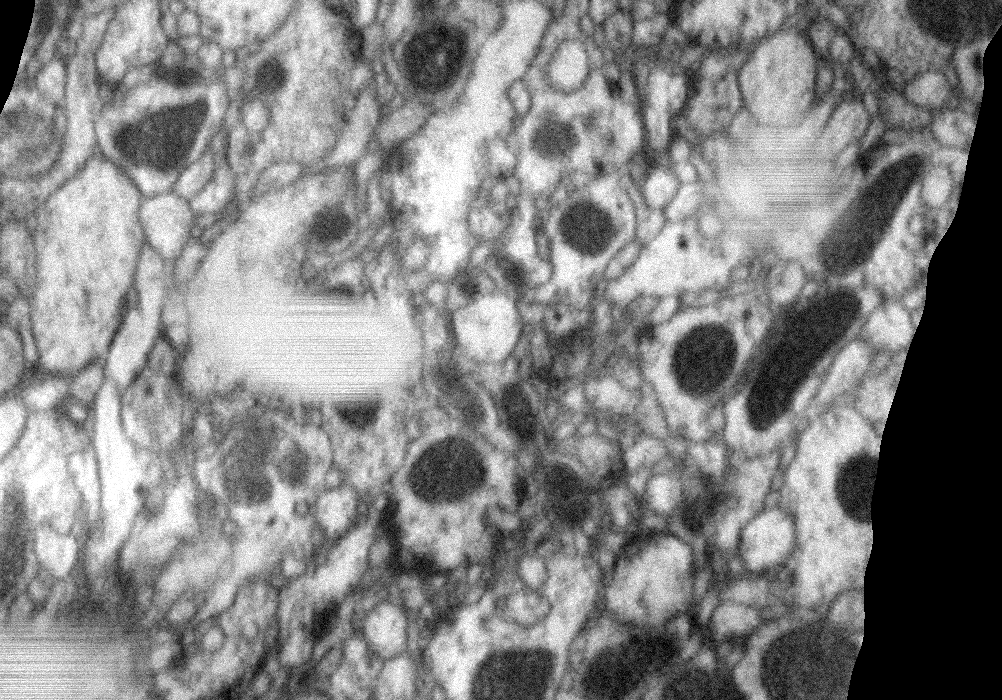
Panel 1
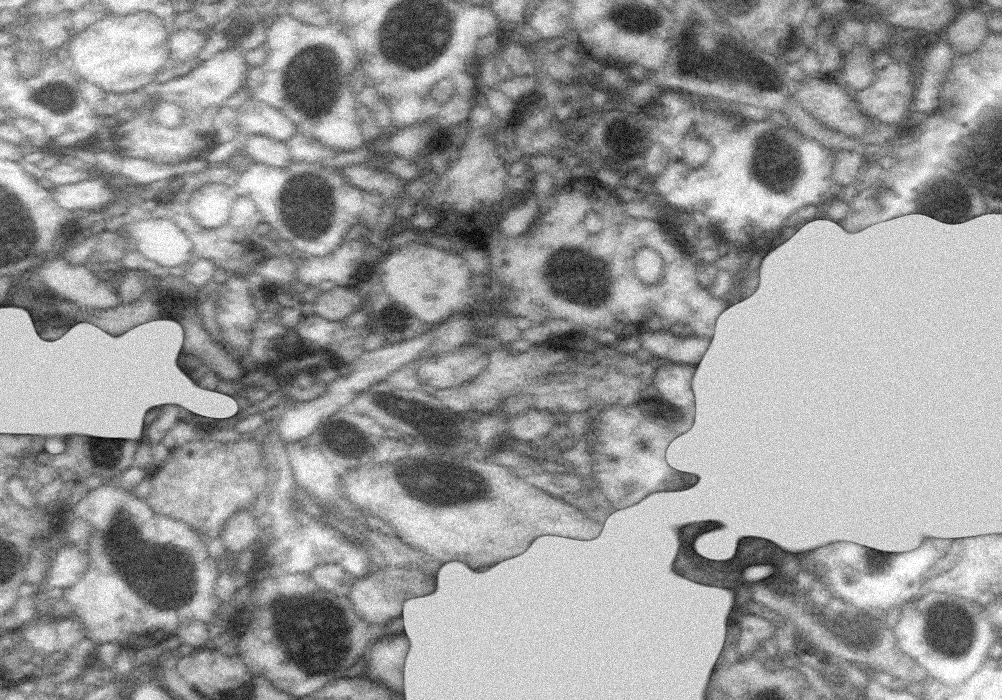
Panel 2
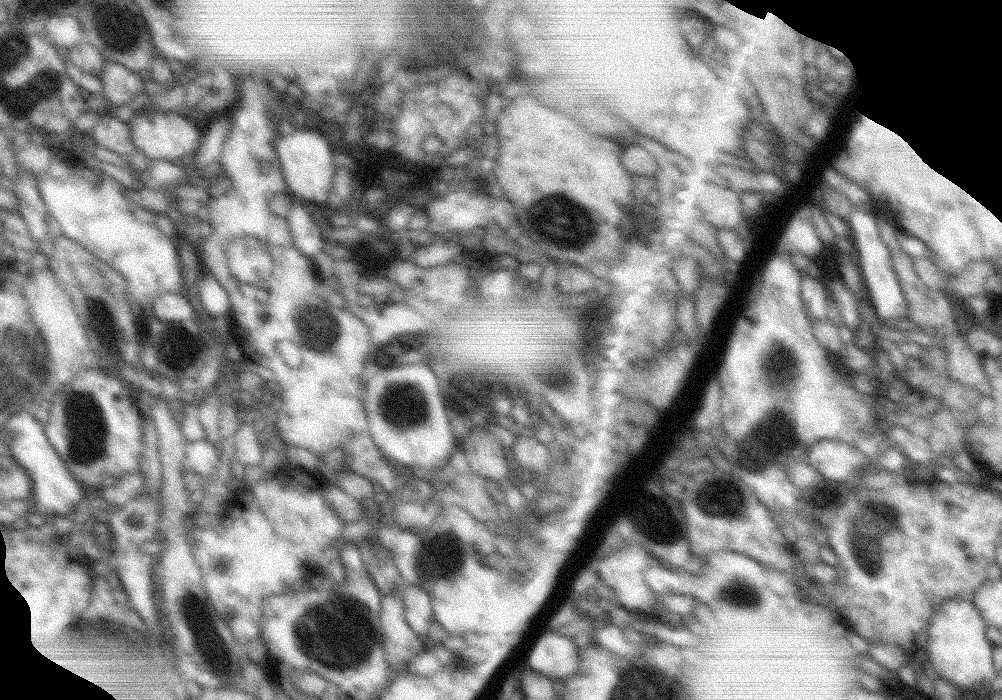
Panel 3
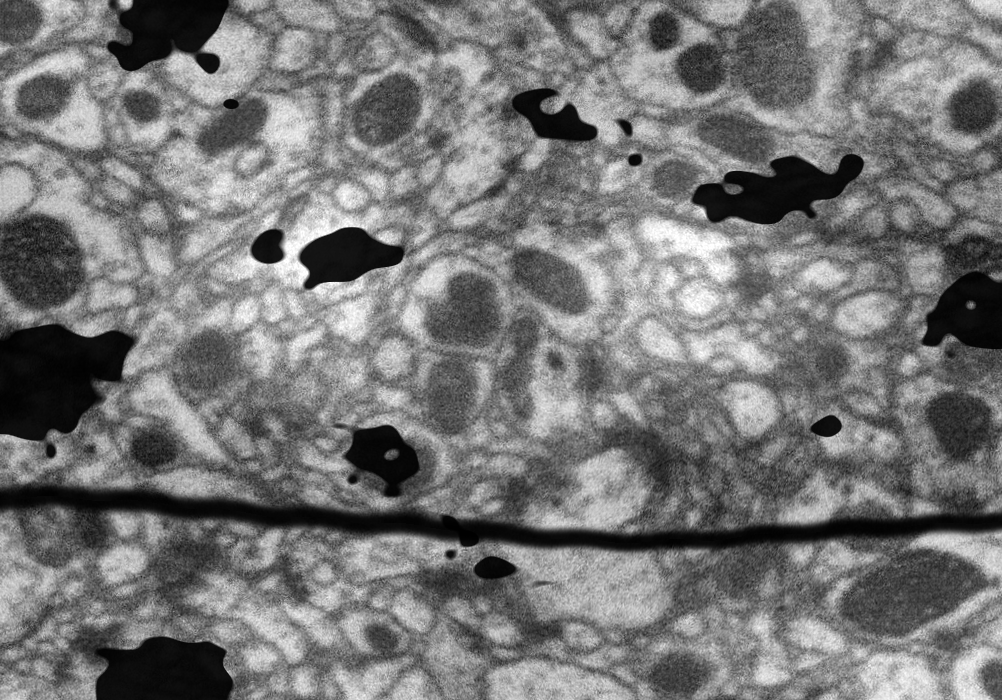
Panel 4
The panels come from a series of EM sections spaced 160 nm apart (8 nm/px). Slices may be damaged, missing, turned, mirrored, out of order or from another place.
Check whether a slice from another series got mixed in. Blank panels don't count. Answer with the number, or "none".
none

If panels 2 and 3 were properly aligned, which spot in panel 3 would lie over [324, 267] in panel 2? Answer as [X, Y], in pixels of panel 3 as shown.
[469, 499]

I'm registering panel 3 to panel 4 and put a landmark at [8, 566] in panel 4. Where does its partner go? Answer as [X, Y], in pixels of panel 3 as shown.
[917, 535]

